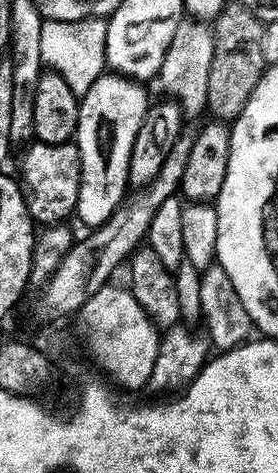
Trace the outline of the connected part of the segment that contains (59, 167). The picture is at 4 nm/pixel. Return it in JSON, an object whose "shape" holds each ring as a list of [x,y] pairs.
{"shape":[[[35,141],[27,149],[28,151],[23,155],[23,164],[20,165],[17,175],[21,180],[23,196],[32,220],[39,225],[50,225],[70,220],[75,215],[77,193],[81,189],[81,153],[79,147],[73,141],[70,143],[41,143]]]}

